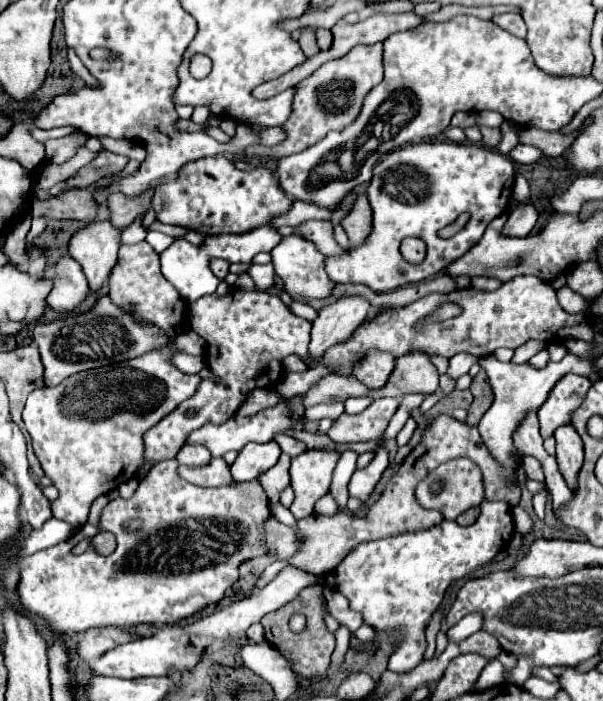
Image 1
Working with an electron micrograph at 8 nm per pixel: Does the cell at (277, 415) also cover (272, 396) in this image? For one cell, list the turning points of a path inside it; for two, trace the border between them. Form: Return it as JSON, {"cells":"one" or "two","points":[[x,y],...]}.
{"cells":"two","points":[[236,415],[248,417],[256,415],[267,407],[275,406],[280,402],[280,394]]}

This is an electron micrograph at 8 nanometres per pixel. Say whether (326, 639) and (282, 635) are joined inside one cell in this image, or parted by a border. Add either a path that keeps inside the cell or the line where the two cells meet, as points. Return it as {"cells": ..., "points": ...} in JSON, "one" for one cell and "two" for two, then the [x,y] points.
{"cells":"one","points":[[304,644]]}

